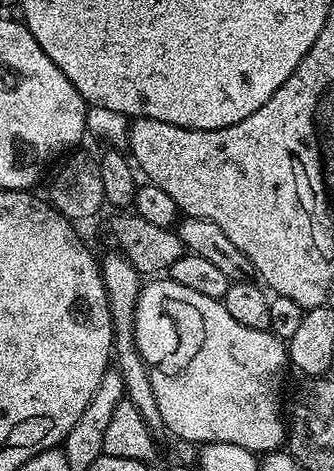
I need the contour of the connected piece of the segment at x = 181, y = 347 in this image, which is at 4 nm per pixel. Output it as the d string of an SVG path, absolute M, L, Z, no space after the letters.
M153 278L153 280L144 285L137 299L137 305L135 306L135 346L139 350L139 354L143 358L143 362L149 368L149 377L151 378L151 387L155 389L155 402L159 402L159 414L163 418L166 429L171 433L174 432L181 440L190 440L194 446L200 446L203 444L210 444L211 442L231 442L235 446L243 446L247 450L258 454L264 454L266 452L278 451L286 443L287 440L287 424L283 419L283 404L281 408L281 379L285 376L285 368L287 369L287 348L282 341L278 340L272 332L268 330L251 330L251 326L243 326L243 322L235 322L235 318L231 318L231 314L227 314L224 303L215 298L206 298L204 294L198 294L196 290L187 290L187 286L179 286L179 282L170 280L168 278Z

